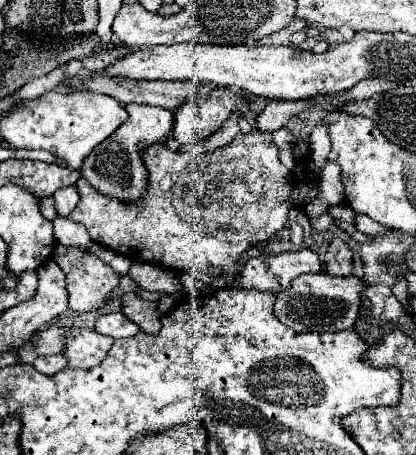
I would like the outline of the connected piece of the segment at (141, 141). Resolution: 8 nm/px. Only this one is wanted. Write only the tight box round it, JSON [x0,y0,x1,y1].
[81,105,173,203]

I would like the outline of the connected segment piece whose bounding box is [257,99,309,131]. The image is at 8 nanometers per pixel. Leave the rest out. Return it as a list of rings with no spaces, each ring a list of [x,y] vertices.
[[[271,101],[265,111],[257,117],[257,127],[261,131],[277,131],[285,125],[285,119],[297,115],[299,111],[309,109],[309,101]]]

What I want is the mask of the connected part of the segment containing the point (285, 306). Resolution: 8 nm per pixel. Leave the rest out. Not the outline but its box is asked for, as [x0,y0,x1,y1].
[275,273,369,333]

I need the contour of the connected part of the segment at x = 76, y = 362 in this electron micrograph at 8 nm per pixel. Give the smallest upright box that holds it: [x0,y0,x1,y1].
[63,327,113,369]

